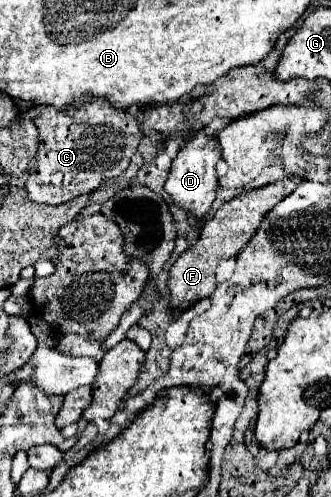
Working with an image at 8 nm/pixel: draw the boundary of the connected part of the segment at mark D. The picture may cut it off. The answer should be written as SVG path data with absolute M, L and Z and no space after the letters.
M198 133L198 137L186 141L186 145L178 151L176 159L172 161L170 175L166 179L164 189L168 191L168 195L178 207L190 211L196 219L204 219L204 215L208 215L208 211L212 209L212 203L216 199L216 189L218 189L216 163L220 159L222 159L220 143L214 137Z

